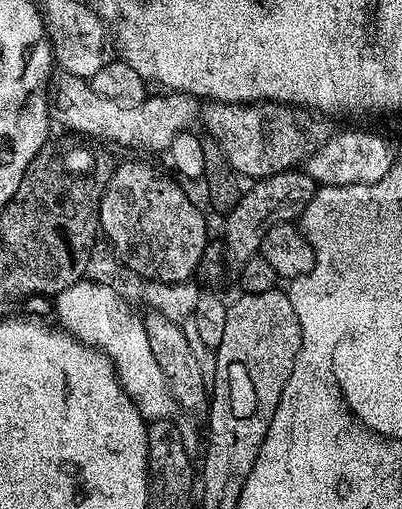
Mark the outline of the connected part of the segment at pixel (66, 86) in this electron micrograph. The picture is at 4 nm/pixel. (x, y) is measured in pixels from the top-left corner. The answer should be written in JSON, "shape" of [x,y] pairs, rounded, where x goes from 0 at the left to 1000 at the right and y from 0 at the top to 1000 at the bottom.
{"shape":[[[147,139],[127,147],[119,163],[119,202],[124,208],[124,232],[137,246],[157,244],[174,259],[197,259],[204,267],[236,267],[244,275],[286,275],[294,283],[308,283],[313,289],[376,291],[383,299],[410,301],[423,289],[428,271],[440,259],[455,257],[463,244],[483,228],[485,198],[460,185],[403,185],[413,189],[366,187],[348,208],[289,208],[289,200],[269,200],[229,177],[221,155],[209,149],[192,149],[177,141]]]}

